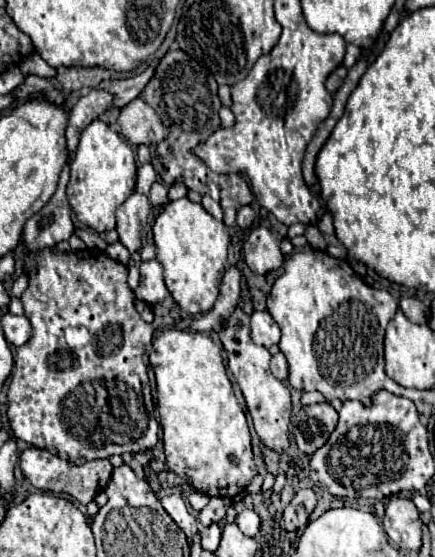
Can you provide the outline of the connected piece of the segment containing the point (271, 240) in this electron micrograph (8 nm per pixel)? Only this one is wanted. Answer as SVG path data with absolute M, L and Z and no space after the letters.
M266 227L254 229L244 243L244 261L254 273L260 273L260 275L266 275L278 269L284 261L280 253L278 237Z

